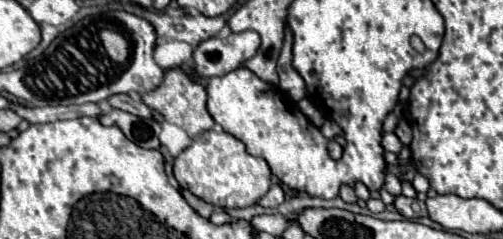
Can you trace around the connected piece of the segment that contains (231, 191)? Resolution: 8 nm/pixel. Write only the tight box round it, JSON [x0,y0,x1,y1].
[173,131,271,209]

